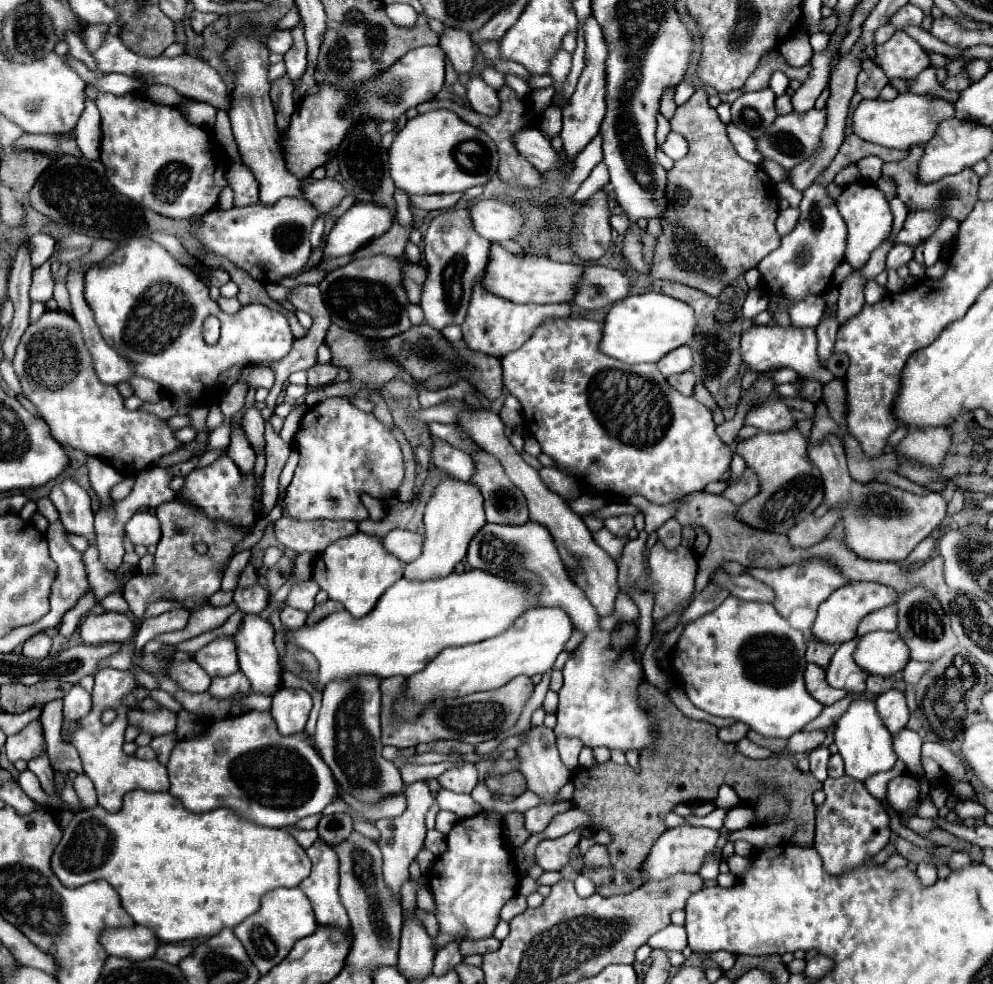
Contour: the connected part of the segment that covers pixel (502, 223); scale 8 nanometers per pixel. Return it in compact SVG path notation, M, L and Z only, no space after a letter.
M482 199L472 205L472 221L476 231L490 243L510 241L520 235L524 213L512 209L508 203L498 199Z

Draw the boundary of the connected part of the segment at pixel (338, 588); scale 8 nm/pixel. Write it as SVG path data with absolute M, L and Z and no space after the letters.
M354 533L350 537L342 537L326 547L314 563L312 579L328 593L332 601L338 601L350 611L354 617L368 615L382 593L402 577L404 565L390 555L378 537L370 537L366 533Z

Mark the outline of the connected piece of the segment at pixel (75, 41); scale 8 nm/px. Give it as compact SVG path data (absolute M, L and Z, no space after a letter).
M67 31L65 33L64 40L69 45L70 55L82 61L90 70L96 71L98 69L94 58L87 51L84 43L78 36L74 35L74 33L70 31Z

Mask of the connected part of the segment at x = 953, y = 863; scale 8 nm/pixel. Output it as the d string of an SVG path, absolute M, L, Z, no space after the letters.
M954 853L952 857L950 857L950 869L952 871L958 871L958 869L962 869L962 867L966 867L966 865L972 865L974 861L970 859L970 855L964 855L964 853Z

